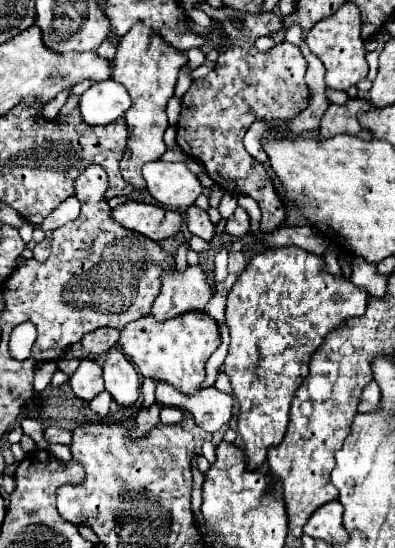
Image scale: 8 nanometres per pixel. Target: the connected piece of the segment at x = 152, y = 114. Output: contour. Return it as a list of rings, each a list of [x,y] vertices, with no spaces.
[[[135,23],[117,45],[115,53],[115,69],[113,79],[121,83],[127,93],[133,99],[133,107],[125,113],[125,121],[129,125],[129,137],[125,155],[121,159],[121,175],[127,183],[131,183],[135,189],[145,189],[145,179],[141,175],[141,167],[149,161],[157,161],[165,151],[163,133],[169,127],[167,123],[167,103],[173,97],[173,89],[177,83],[179,69],[187,63],[187,55],[173,45],[165,43],[161,35],[151,31],[143,23]]]

